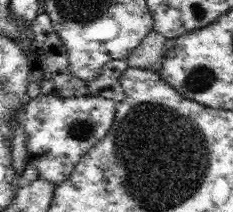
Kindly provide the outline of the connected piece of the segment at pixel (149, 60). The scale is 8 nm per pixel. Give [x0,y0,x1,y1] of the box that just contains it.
[125,30,169,69]

